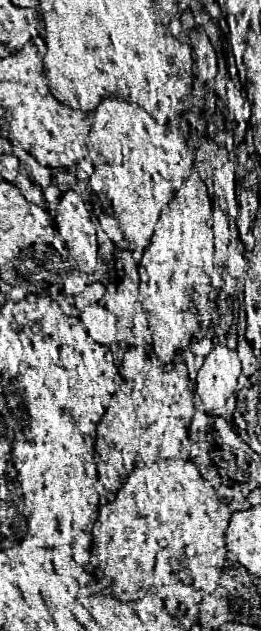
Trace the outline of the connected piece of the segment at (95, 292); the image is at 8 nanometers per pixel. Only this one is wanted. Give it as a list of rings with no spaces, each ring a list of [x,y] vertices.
[[[97,281],[95,283],[89,283],[85,287],[85,291],[75,297],[75,307],[77,309],[83,309],[83,307],[87,307],[91,303],[97,303],[103,295],[105,295],[105,287],[101,283],[97,283]]]

